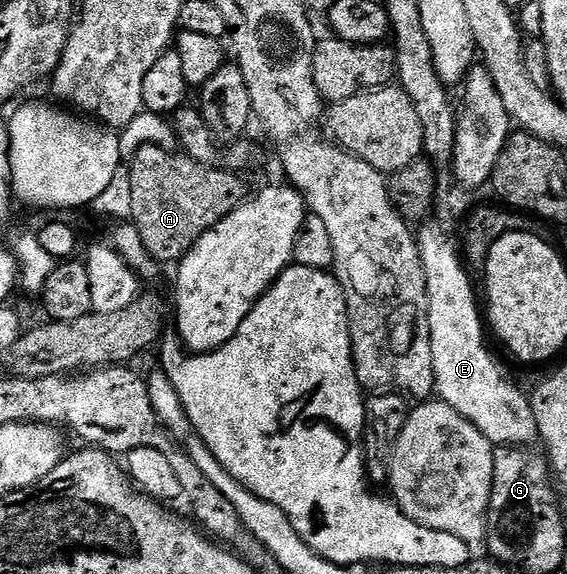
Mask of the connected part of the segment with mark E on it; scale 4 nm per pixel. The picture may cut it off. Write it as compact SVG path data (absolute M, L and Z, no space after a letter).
M424 224L418 230L418 245L420 247L420 259L422 260L422 268L426 272L426 292L428 293L428 319L430 320L430 348L434 356L434 376L436 377L435 393L438 395L439 401L450 404L450 408L454 408L454 412L458 412L462 416L466 416L466 420L470 420L470 424L474 424L474 428L478 428L478 432L482 432L482 436L486 436L497 447L501 446L528 446L537 441L538 435L536 433L536 421L534 420L534 412L532 411L532 404L527 393L523 394L518 387L512 382L507 382L504 379L502 371L496 367L496 362L492 359L492 354L488 351L488 346L484 343L484 326L482 321L482 310L476 307L476 294L472 291L473 279L470 277L461 255L458 253L458 246L451 242L450 239L444 235L444 230L440 226L428 226Z

